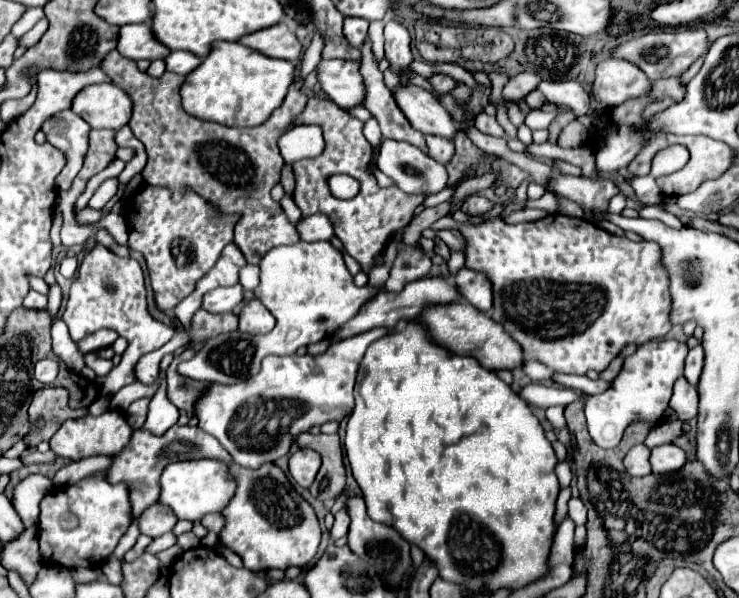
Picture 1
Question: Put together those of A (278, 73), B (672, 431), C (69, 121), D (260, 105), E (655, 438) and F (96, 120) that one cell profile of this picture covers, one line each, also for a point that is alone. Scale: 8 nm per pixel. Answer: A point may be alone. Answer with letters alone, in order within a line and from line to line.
A D
B E
C
F

